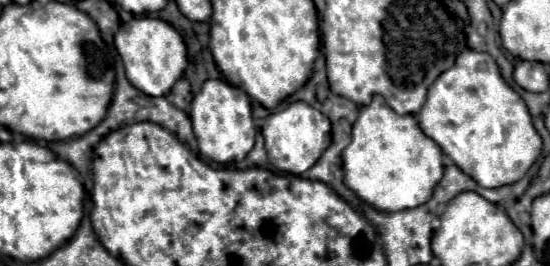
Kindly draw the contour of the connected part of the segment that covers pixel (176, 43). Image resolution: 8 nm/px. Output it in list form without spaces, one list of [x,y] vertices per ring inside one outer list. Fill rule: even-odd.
[[[133,18],[115,34],[115,48],[123,60],[127,80],[147,96],[167,96],[187,68],[187,48],[179,32],[159,18]]]

